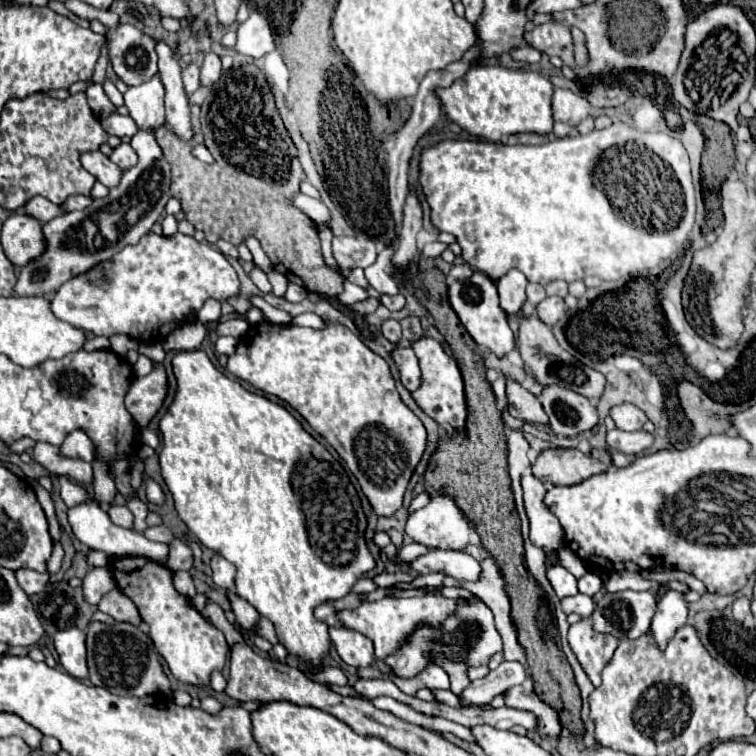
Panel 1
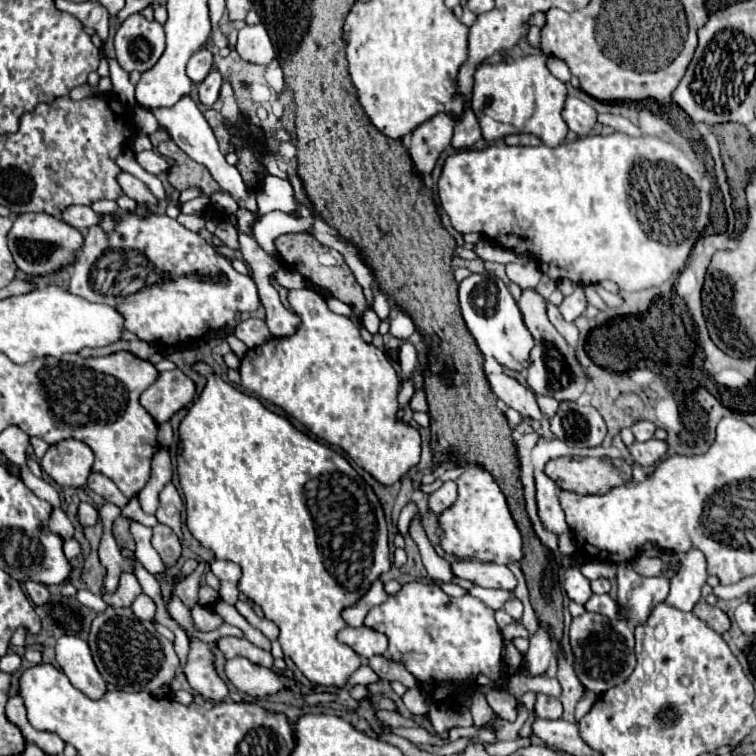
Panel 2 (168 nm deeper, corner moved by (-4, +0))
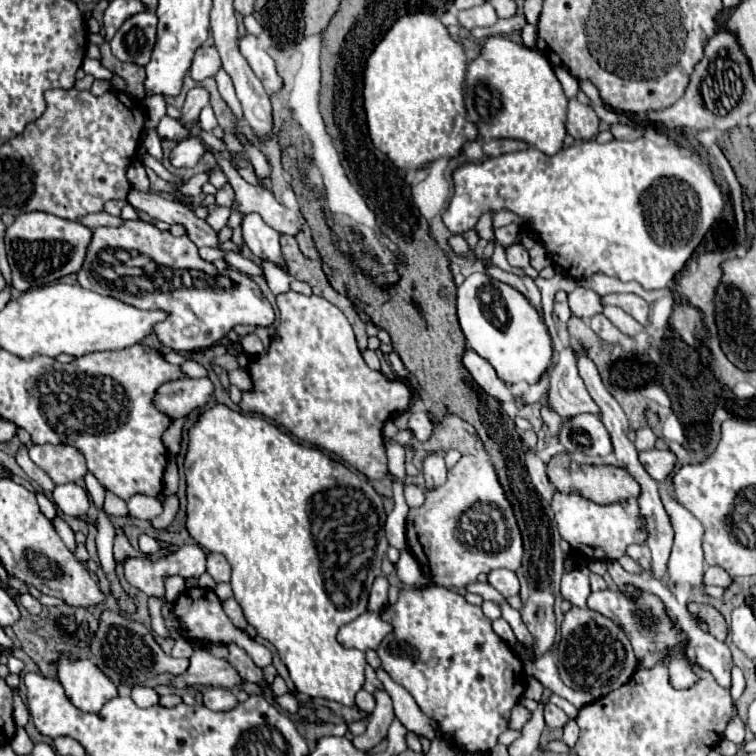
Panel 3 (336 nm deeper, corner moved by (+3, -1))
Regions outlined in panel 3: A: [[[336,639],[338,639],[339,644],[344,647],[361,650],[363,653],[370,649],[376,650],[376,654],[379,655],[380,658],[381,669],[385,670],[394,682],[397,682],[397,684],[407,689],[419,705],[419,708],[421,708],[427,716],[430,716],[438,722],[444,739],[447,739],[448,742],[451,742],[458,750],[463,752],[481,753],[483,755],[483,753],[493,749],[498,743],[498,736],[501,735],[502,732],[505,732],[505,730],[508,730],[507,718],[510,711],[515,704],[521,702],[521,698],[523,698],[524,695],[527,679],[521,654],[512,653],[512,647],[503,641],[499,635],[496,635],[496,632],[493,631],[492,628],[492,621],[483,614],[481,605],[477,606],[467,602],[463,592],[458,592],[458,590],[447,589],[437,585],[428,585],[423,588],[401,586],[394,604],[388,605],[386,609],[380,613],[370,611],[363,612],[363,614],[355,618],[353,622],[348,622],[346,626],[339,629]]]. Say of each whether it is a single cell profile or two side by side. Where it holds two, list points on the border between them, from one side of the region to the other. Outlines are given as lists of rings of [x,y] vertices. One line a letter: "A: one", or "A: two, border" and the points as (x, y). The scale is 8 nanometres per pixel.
A: two, border (380, 613), (379, 616), (390, 625), (391, 630), (381, 640), (376, 650)

